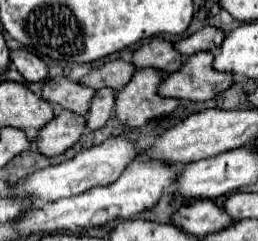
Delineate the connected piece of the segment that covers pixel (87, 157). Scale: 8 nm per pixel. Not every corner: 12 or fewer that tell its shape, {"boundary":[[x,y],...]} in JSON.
{"boundary":[[108,138],[36,170],[16,196],[38,202],[82,194],[120,178],[144,148]]}

